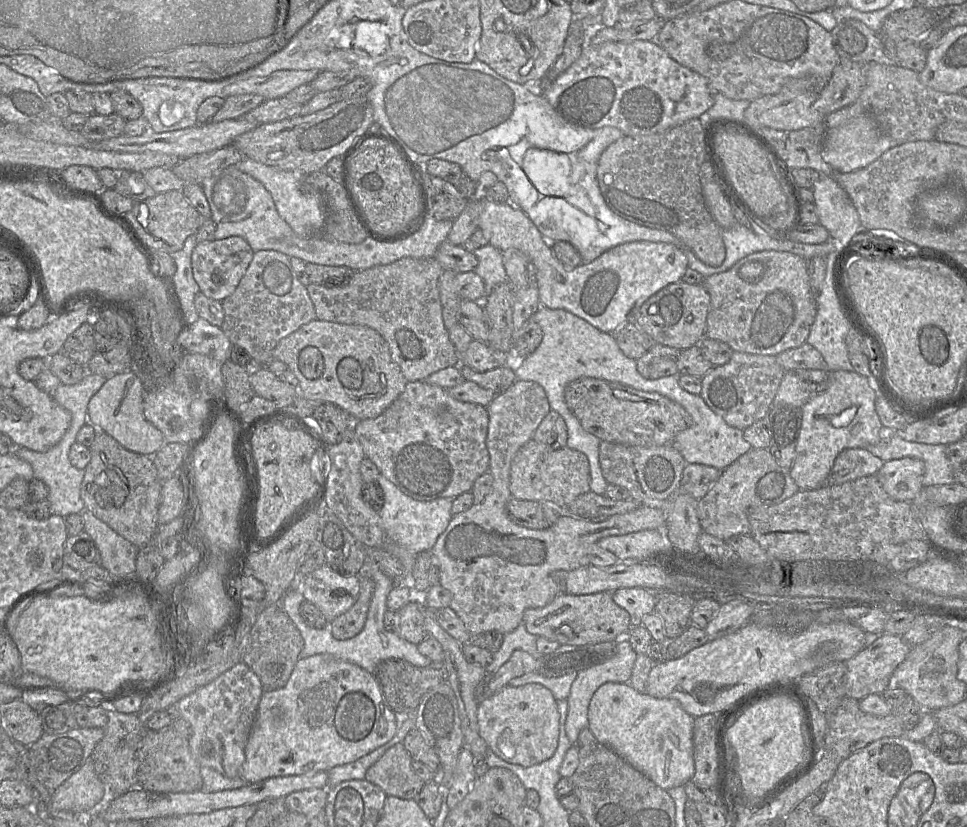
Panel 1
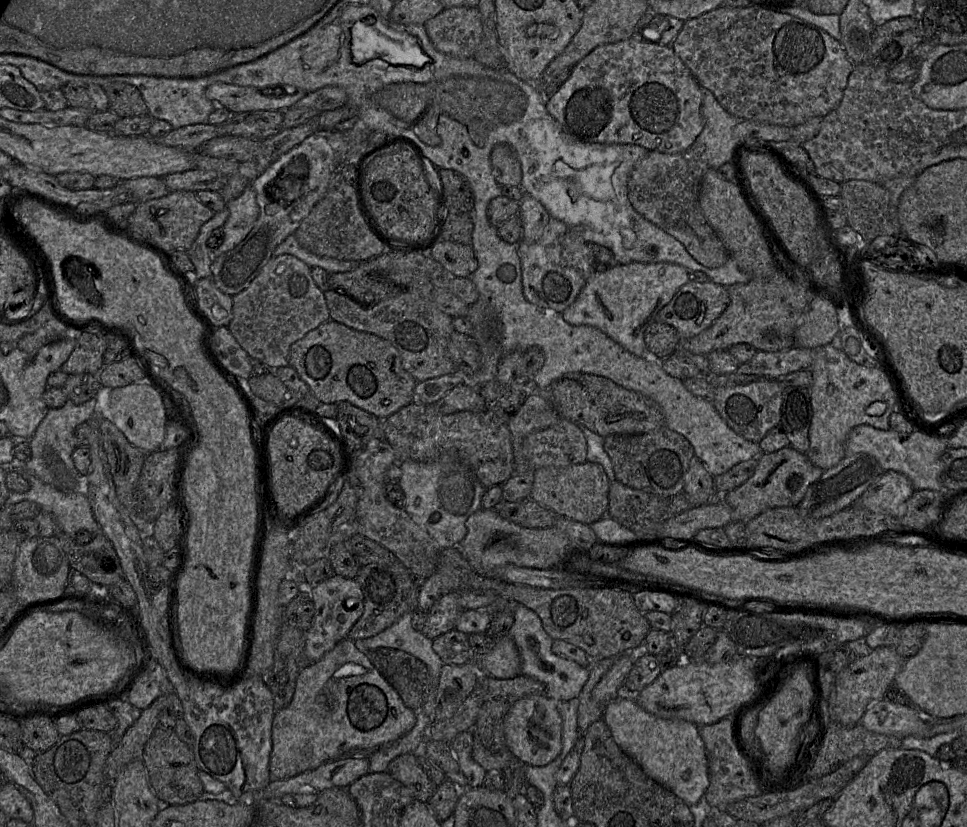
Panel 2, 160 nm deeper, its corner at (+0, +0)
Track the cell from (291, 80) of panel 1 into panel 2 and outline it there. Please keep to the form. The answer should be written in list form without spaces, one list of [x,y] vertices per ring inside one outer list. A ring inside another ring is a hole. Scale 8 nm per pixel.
[[[217,82],[208,86],[205,90],[205,96],[212,102],[219,102],[225,108],[227,108],[232,114],[251,112],[251,111],[285,111],[292,107],[297,101],[299,101],[307,92],[297,89],[294,86],[275,86],[283,87],[287,91],[287,94],[275,97],[272,95],[265,95],[260,89],[250,86],[239,86],[234,84],[228,84],[223,82]]]

